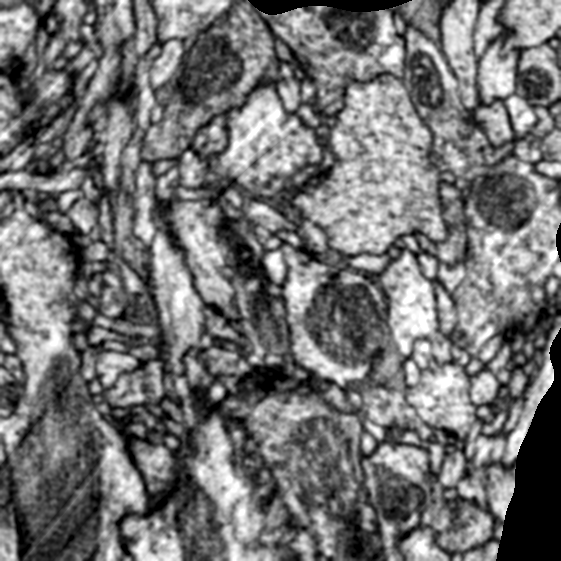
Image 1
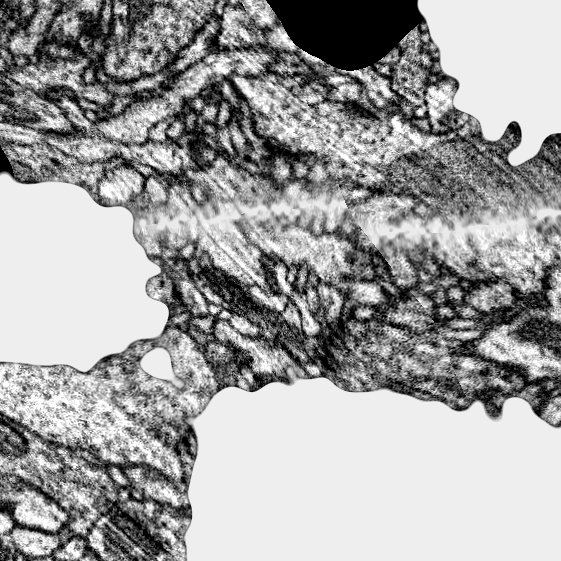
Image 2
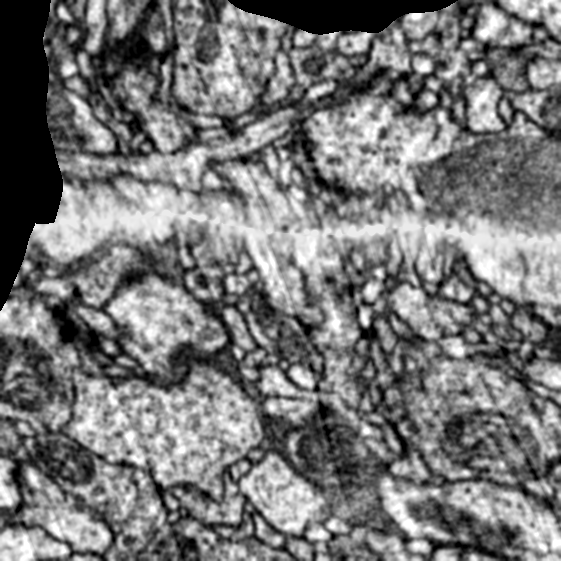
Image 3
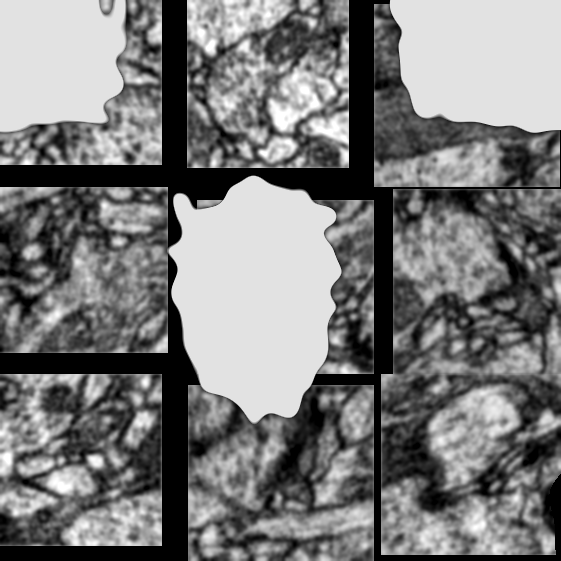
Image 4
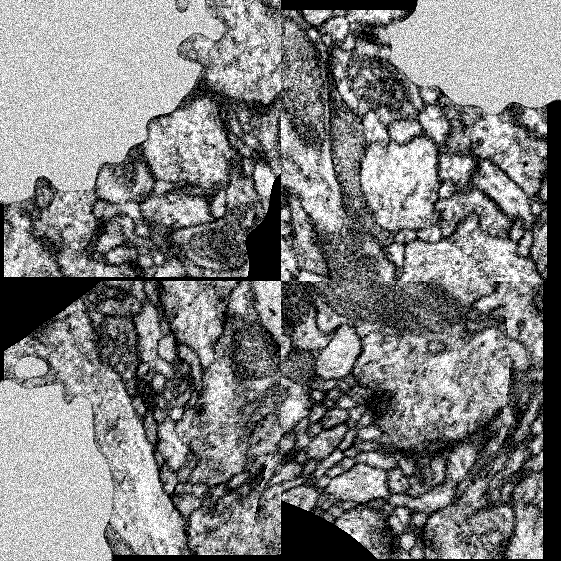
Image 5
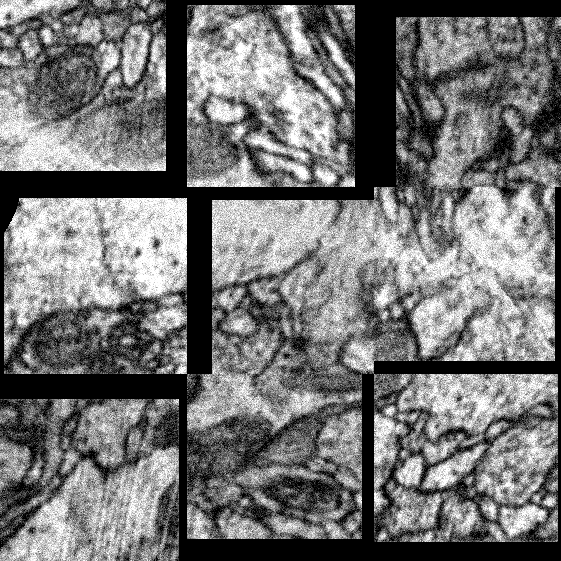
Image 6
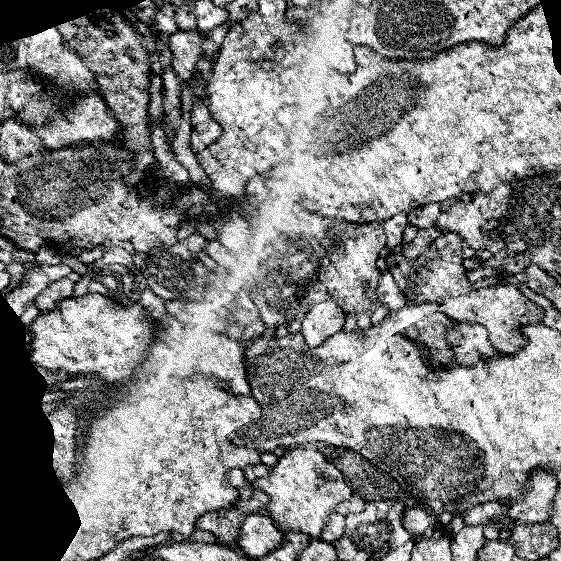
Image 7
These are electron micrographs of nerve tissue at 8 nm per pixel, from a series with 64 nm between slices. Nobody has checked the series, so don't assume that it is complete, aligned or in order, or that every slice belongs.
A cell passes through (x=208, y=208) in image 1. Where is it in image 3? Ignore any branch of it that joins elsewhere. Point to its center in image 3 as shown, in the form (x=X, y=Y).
(x=285, y=291)

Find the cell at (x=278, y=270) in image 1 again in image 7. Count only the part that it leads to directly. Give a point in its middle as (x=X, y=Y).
(x=324, y=322)

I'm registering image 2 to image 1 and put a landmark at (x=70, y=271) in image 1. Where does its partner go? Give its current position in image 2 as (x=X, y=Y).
(x=304, y=147)

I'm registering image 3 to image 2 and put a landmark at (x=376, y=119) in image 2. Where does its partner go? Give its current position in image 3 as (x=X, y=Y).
(x=415, y=116)

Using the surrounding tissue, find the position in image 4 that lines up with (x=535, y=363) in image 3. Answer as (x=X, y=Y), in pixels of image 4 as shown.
(x=38, y=250)

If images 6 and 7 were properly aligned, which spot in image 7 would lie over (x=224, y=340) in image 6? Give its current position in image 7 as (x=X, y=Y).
(x=434, y=251)

